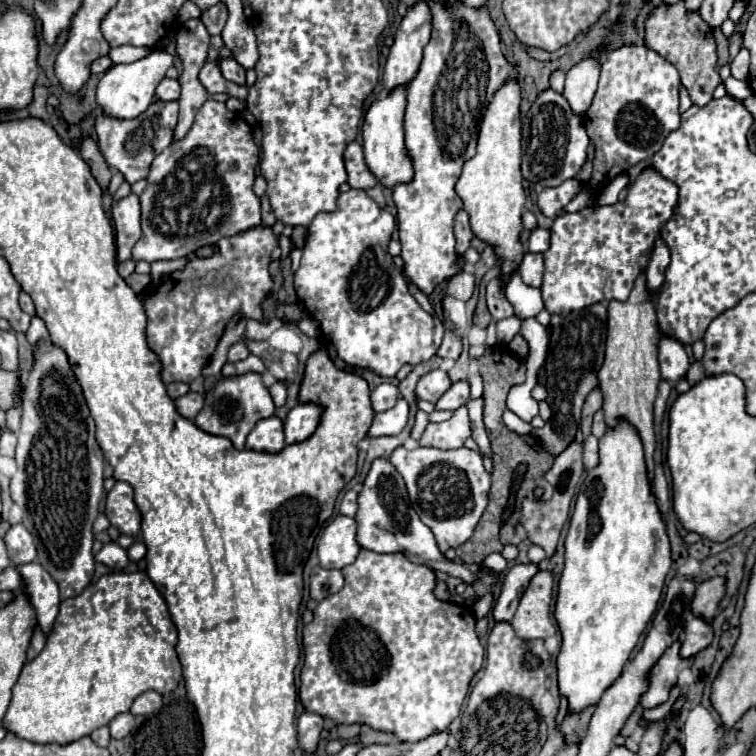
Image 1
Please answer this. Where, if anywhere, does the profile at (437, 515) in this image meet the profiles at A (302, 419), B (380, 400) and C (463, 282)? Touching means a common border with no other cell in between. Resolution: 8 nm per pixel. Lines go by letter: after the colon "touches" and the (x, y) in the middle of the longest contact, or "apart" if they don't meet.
A: apart
B: apart
C: apart

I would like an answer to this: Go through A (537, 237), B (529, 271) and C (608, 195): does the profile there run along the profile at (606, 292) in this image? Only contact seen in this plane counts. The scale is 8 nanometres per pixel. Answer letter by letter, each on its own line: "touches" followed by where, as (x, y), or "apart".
A: touches (549, 243)
B: touches (543, 270)
C: touches (606, 205)

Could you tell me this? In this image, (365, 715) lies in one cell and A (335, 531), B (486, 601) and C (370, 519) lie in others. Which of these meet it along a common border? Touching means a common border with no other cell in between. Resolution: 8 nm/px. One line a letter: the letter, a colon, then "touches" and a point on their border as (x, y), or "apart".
A: touches (352, 562)
B: touches (473, 613)
C: touches (402, 554)

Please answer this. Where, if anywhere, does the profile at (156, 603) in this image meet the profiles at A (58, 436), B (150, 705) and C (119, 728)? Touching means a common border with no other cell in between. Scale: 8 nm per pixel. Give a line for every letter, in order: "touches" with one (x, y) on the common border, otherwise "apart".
A: touches (77, 594)
B: touches (143, 692)
C: touches (118, 714)

